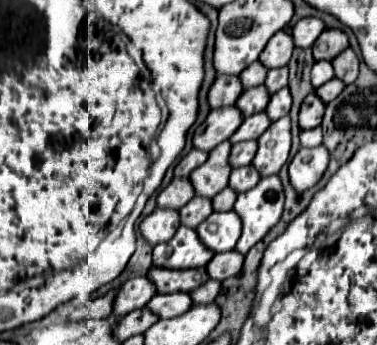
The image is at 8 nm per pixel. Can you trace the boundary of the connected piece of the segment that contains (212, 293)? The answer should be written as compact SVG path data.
M210 279L210 281L206 281L206 285L200 285L198 289L194 289L192 293L190 293L190 297L192 297L192 303L196 305L200 305L200 303L212 303L214 299L216 299L216 295L218 295L218 291L220 291L220 281L214 281L214 279Z

